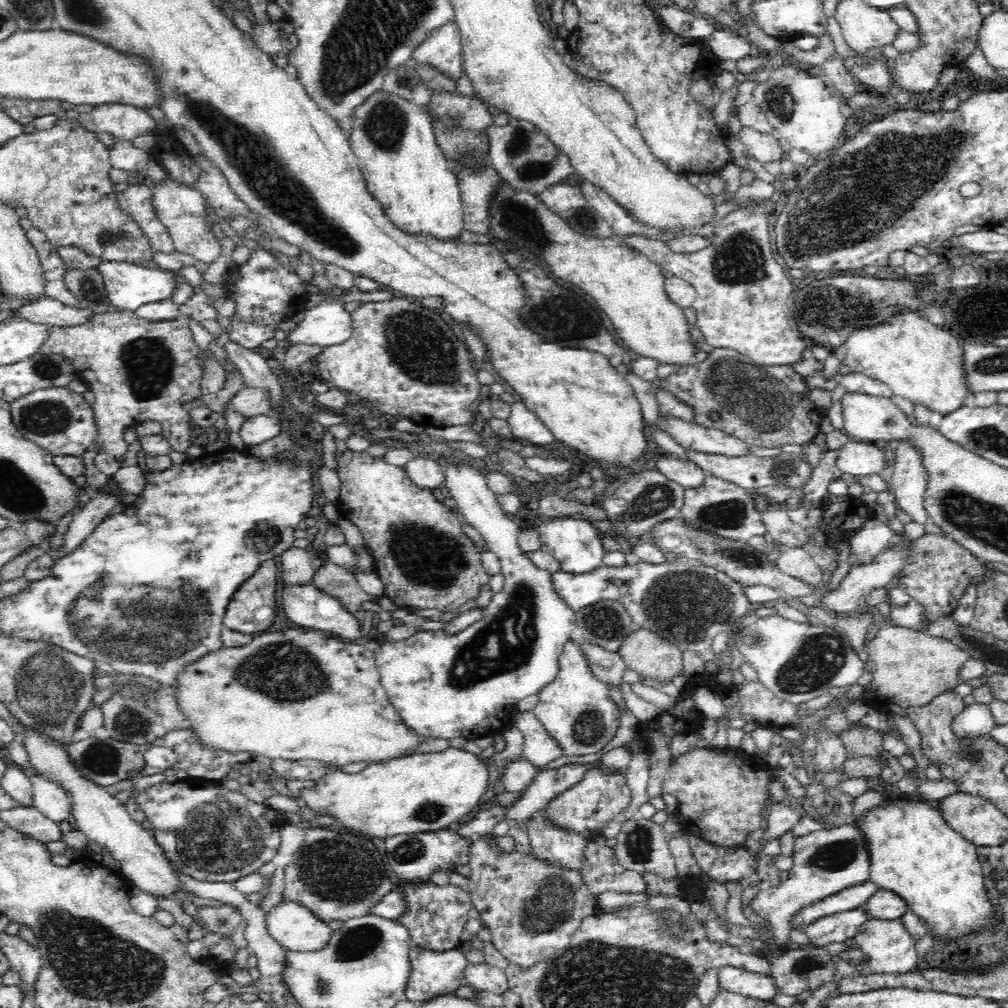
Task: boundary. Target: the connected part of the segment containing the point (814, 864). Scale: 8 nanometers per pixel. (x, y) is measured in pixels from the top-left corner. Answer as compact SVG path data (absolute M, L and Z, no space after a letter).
M858 820L795 838L793 852L794 866L788 878L774 886L762 887L751 901L755 914L771 924L773 939L780 946L784 942L783 949L793 946L789 940L792 929L788 922L798 910L870 879L869 842Z

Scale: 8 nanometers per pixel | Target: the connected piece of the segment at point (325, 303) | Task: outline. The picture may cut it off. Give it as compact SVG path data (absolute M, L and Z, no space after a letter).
M348 291L324 292L322 300L301 312L294 331L288 334L288 344L302 341L318 346L343 343L353 333L352 311L346 309L344 294Z

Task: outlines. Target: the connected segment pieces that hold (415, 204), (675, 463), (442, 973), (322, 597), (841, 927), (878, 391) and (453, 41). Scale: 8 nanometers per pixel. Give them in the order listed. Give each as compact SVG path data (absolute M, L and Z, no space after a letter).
M378 92L372 94L362 106L359 106L353 111L353 120L351 121L352 134L350 134L350 146L352 151L358 157L359 167L363 172L363 181L365 182L366 192L380 205L382 214L390 222L390 225L394 227L395 230L400 231L402 234L407 234L414 238L427 238L428 240L434 242L445 242L450 244L450 242L456 242L462 236L462 232L465 230L465 223L463 220L463 204L461 197L461 190L459 189L457 178L455 174L450 170L448 161L443 157L440 152L439 146L437 145L436 139L434 138L429 120L427 116L421 113L421 107L414 105L412 102L394 96L392 94L384 94Z
M662 458L653 465L660 473L668 476L669 480L678 482L685 490L697 490L704 486L707 480L703 471L694 463L678 460L676 458Z
M412 944L409 958L411 970L405 988L405 998L410 1002L421 1004L442 994L451 994L466 984L464 980L464 966L468 964L468 961L458 948L430 951L420 949L420 947Z
M312 584L294 586L294 588L284 585L282 608L284 608L287 617L294 624L321 632L332 632L332 634L336 634L336 638L342 641L354 642L356 638L361 638L366 632L360 620L354 616L354 613L344 610L343 606L334 597L316 590Z
M856 908L856 910L816 920L804 928L804 934L808 945L828 946L832 944L834 946L835 943L844 943L847 939L853 938L866 920L864 908Z
M824 369L812 370L812 376L821 376L843 386L850 394L865 394L866 396L890 398L893 392L885 382L874 380L870 376L856 371L850 371L848 374L839 374L838 371L824 376Z
M452 22L436 30L430 38L417 46L409 59L414 60L417 66L431 68L439 77L455 84L462 76L460 43Z

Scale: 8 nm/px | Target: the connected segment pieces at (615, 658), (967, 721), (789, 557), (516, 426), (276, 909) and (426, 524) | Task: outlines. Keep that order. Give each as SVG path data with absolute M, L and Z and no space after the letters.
M582 641L586 656L589 658L590 668L594 676L604 683L609 690L623 690L624 672L626 667L618 652L608 652L595 644Z
M970 704L965 706L964 711L954 720L953 729L959 735L968 733L978 735L990 733L996 724L994 714L989 704Z
M784 549L778 555L777 564L783 572L794 578L802 578L814 585L822 581L823 570L804 549Z
M514 401L511 404L509 417L507 418L513 439L527 440L532 446L549 447L554 442L554 436L548 428L531 410L528 410L526 403Z
M286 897L265 913L265 924L271 938L291 950L316 950L330 938L331 929L325 920Z
M346 451L342 456L336 456L339 468L337 476L341 482L341 494L336 501L339 510L339 516L350 518L352 522L360 529L363 534L366 546L370 548L375 558L375 566L377 576L384 585L384 595L390 598L398 607L404 607L410 611L420 608L437 608L441 611L455 611L458 606L465 602L472 602L482 594L482 588L489 583L491 576L486 574L480 560L481 550L461 531L460 524L463 523L461 517L442 505L432 494L432 490L428 488L416 487L415 484L408 480L408 476L404 473L404 468L391 466L382 461L382 458L372 458L367 452L352 453Z

